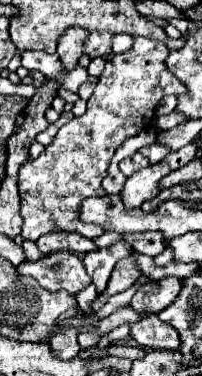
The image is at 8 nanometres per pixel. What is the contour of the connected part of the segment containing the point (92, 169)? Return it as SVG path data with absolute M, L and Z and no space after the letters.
M135 38L133 48L123 54L113 54L107 58L105 68L99 76L99 82L87 100L87 112L69 124L65 124L59 134L55 136L53 144L47 146L47 150L37 160L27 160L19 170L19 194L21 194L21 216L23 216L23 240L37 240L43 234L49 234L53 230L63 232L79 232L85 238L97 238L103 234L101 226L93 224L79 224L77 214L81 212L81 202L89 196L105 196L105 190L101 186L101 180L107 176L109 162L115 154L115 150L131 136L137 136L143 128L143 124L149 124L155 116L155 108L159 100L167 94L185 94L185 84L169 72L165 66L169 50L163 42L157 42L153 38Z

